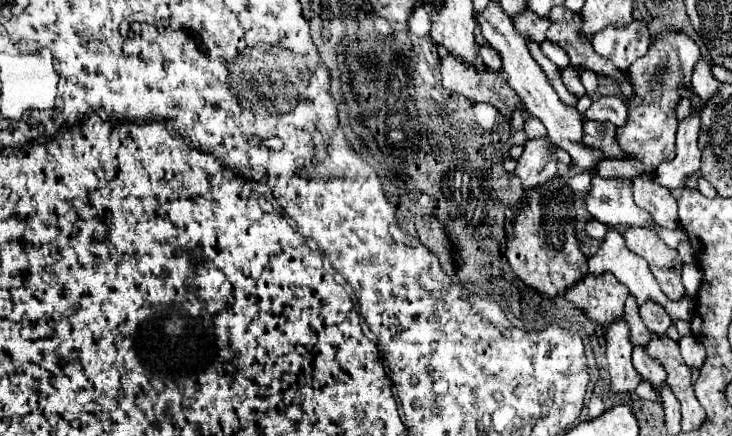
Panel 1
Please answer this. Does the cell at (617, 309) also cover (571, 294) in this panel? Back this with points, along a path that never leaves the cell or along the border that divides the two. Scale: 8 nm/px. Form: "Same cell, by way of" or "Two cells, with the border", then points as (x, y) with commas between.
Same cell, by way of (615, 307), (594, 311)

